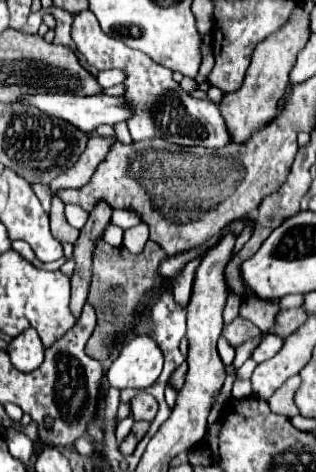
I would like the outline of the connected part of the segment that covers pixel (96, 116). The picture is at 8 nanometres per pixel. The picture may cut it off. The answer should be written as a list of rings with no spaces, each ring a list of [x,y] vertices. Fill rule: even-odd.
[[[39,94],[35,98],[27,96],[21,102],[31,104],[39,110],[43,110],[45,114],[53,114],[55,118],[63,118],[67,122],[71,122],[73,126],[79,126],[79,130],[91,134],[97,126],[101,124],[119,124],[119,122],[127,122],[133,116],[133,106],[123,98],[123,96],[107,96],[107,94],[97,94],[97,96],[71,96],[71,94]]]

